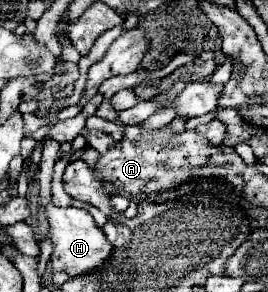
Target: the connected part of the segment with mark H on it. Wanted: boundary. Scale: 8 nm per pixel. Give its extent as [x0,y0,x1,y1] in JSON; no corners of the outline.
[45,204,111,276]

